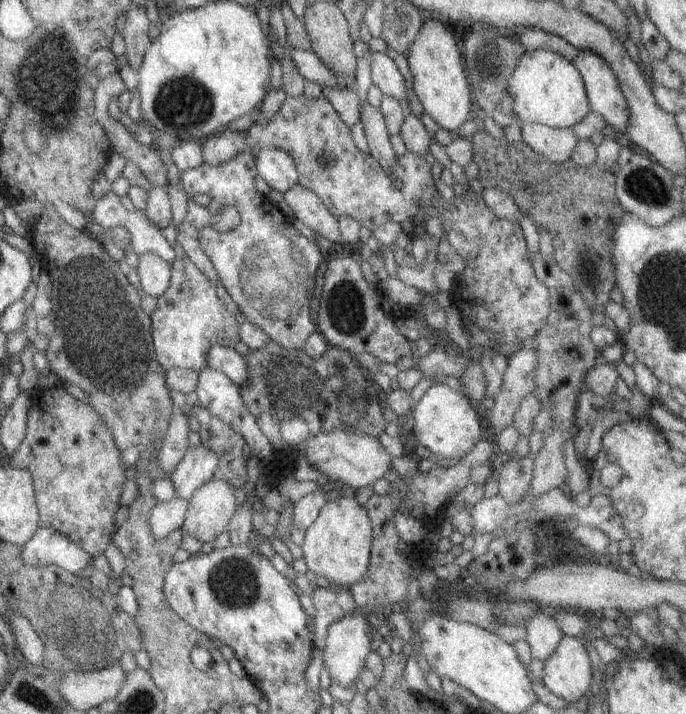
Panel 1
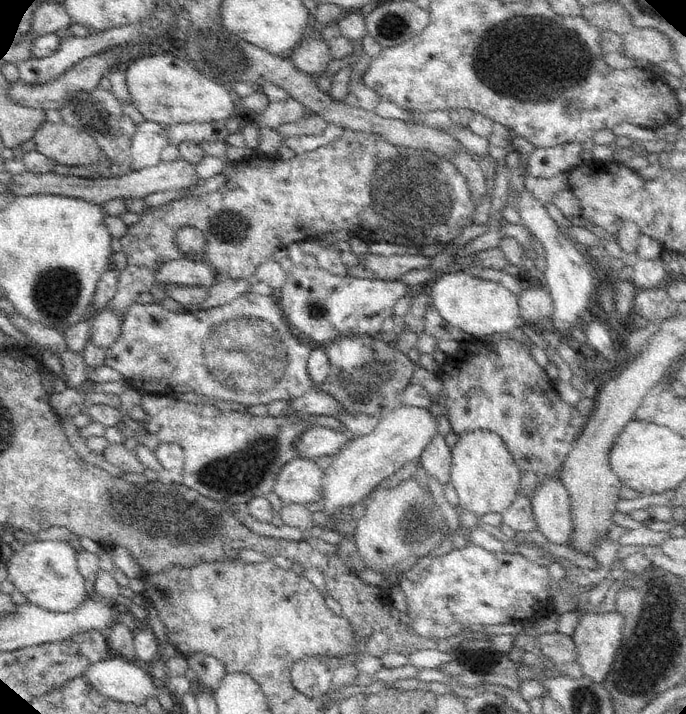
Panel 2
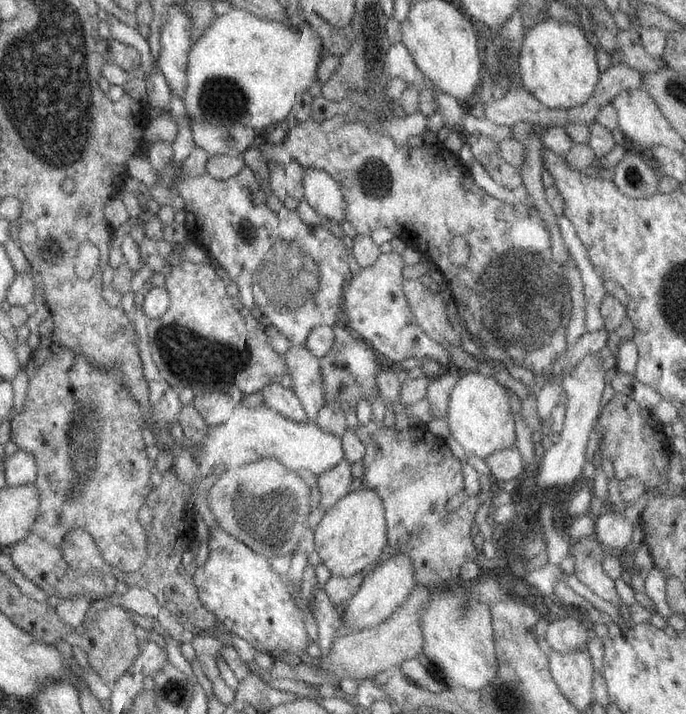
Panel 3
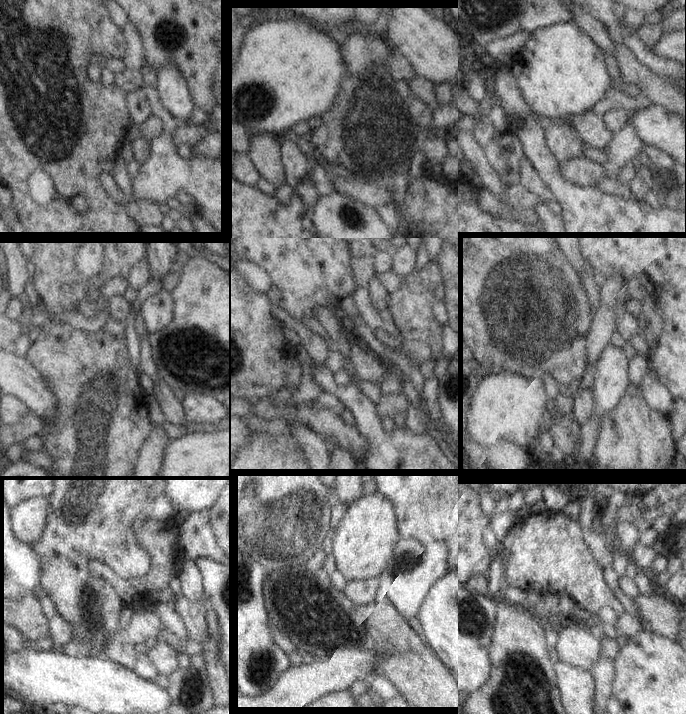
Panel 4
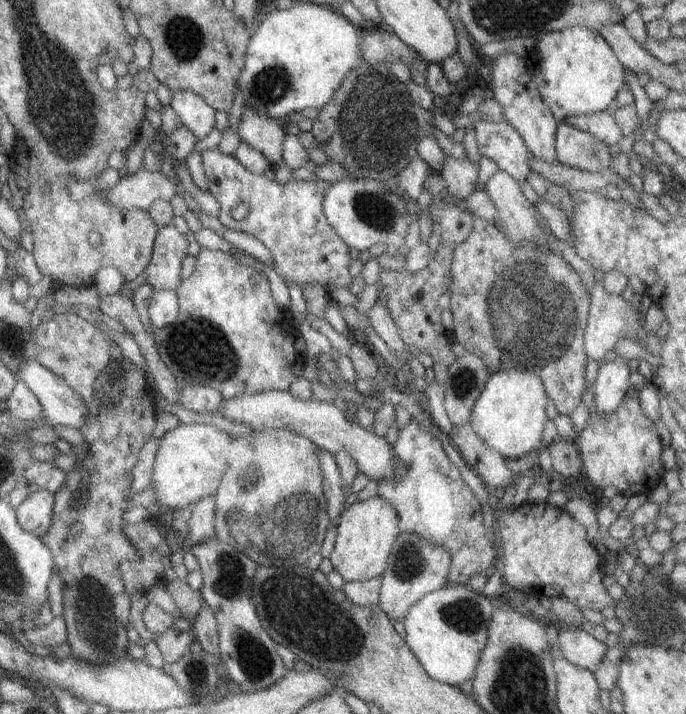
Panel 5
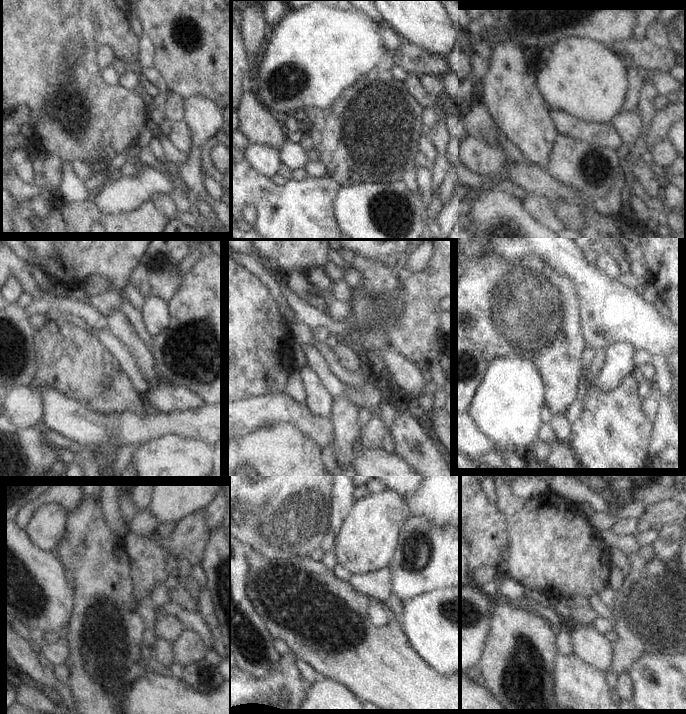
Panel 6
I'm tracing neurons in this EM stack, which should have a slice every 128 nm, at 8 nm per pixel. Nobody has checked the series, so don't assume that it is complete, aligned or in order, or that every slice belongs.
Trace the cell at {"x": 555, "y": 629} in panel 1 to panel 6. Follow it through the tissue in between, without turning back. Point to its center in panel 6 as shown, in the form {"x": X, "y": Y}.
{"x": 592, "y": 648}

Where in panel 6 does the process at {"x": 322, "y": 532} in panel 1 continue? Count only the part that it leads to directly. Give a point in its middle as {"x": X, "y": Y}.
{"x": 369, "y": 535}

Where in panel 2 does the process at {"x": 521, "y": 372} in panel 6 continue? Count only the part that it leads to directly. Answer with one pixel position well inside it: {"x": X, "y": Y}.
{"x": 472, "y": 309}

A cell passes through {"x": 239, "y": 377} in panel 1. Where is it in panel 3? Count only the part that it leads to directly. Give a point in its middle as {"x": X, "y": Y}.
{"x": 283, "y": 401}

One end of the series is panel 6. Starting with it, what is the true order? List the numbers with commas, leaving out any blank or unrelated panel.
6, 5, 4, 3, 2, 1

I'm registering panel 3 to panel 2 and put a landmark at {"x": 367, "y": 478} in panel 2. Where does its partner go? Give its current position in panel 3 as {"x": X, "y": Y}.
{"x": 268, "y": 447}

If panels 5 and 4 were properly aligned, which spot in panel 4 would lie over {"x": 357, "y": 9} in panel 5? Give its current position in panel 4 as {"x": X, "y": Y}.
{"x": 355, "y": 22}

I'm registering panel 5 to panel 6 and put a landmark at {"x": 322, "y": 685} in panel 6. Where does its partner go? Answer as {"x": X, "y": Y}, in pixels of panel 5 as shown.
{"x": 320, "y": 691}

